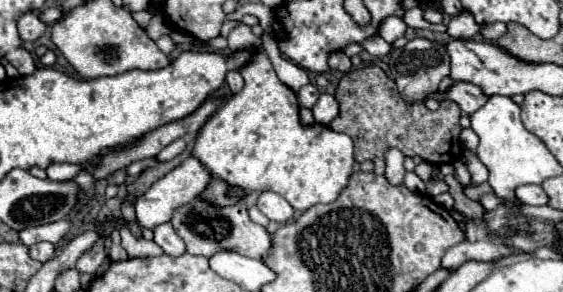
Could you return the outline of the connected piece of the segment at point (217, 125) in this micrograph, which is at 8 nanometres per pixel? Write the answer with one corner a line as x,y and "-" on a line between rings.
238,25
238,27
228,35
228,49
230,49
230,51
244,51
244,49
252,51
250,61
238,69
240,75
244,77
244,89
242,89
240,93
232,95
232,99
230,99
226,105
222,105
222,107
200,127
198,137
196,137
196,143
194,143
194,147
192,147
192,157
196,157
196,159
204,165
204,169
210,171
214,177
224,179
224,181
230,183
230,185
238,185
238,187
242,187
242,189
246,189
246,191
268,191
268,189
272,189
274,193
282,195
296,211
306,211
306,209
310,209
312,205
336,201
336,197
338,197
340,191
346,187
346,183
348,183
348,179
350,179
350,175
352,175
352,167
354,167
354,155
352,155
352,153
354,153
354,145
352,145
352,139
350,139
348,135
336,133
336,131
332,131
330,127
324,127
324,125
308,125
308,127
304,127
304,125
300,123
300,117
298,117
298,101
296,101
294,91
292,91
290,87
286,87
286,85
276,77
274,67
272,67
268,55
264,53
264,49
262,49
262,39
256,37
256,35
250,31
248,25

